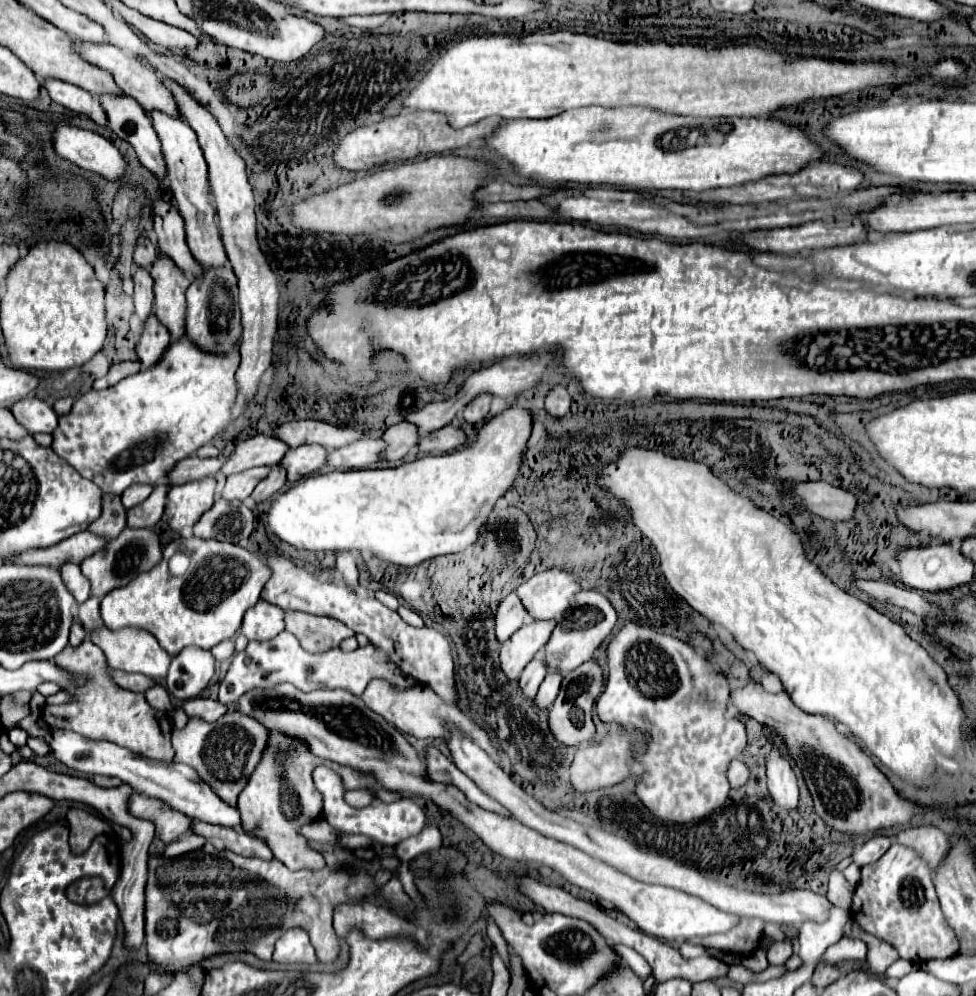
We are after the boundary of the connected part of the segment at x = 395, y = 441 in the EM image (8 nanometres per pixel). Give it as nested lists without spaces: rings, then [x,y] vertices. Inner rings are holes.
[[[399,422],[395,426],[389,426],[383,432],[383,442],[387,444],[387,448],[381,454],[383,462],[393,462],[393,460],[401,460],[411,448],[417,446],[419,434],[415,432],[413,424],[407,422]]]

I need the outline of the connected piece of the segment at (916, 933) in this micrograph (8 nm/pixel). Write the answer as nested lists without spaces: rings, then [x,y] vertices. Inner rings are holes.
[[[893,842],[875,864],[861,868],[861,882],[853,896],[853,916],[865,932],[889,942],[909,962],[951,958],[959,952],[959,940],[943,918],[927,862],[903,844]]]

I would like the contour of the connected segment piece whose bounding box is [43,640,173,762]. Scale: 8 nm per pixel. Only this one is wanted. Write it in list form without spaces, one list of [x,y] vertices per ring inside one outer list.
[[[83,640],[79,646],[67,646],[59,656],[55,656],[55,664],[75,674],[87,674],[89,682],[73,690],[75,694],[73,702],[59,706],[45,706],[43,720],[47,720],[47,724],[51,724],[53,728],[69,728],[91,740],[113,742],[117,746],[123,746],[139,756],[157,762],[173,762],[173,748],[171,748],[173,728],[169,718],[151,708],[143,694],[125,690],[113,682],[101,648],[97,648],[91,640]]]

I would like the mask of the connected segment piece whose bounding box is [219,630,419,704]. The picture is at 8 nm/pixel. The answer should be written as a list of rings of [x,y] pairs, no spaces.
[[[283,630],[271,640],[265,642],[249,642],[247,648],[239,654],[235,654],[225,678],[221,680],[219,686],[219,702],[221,704],[235,704],[235,700],[243,694],[249,692],[251,688],[271,688],[271,684],[279,682],[291,682],[293,686],[301,688],[303,692],[311,690],[349,690],[355,696],[361,696],[361,692],[367,688],[367,684],[375,678],[387,680],[393,688],[405,690],[413,688],[419,682],[413,676],[407,676],[399,670],[399,666],[391,664],[381,648],[375,644],[367,644],[365,648],[357,648],[353,652],[343,652],[341,648],[331,648],[331,652],[325,652],[323,656],[309,654],[303,650],[299,640]]]

